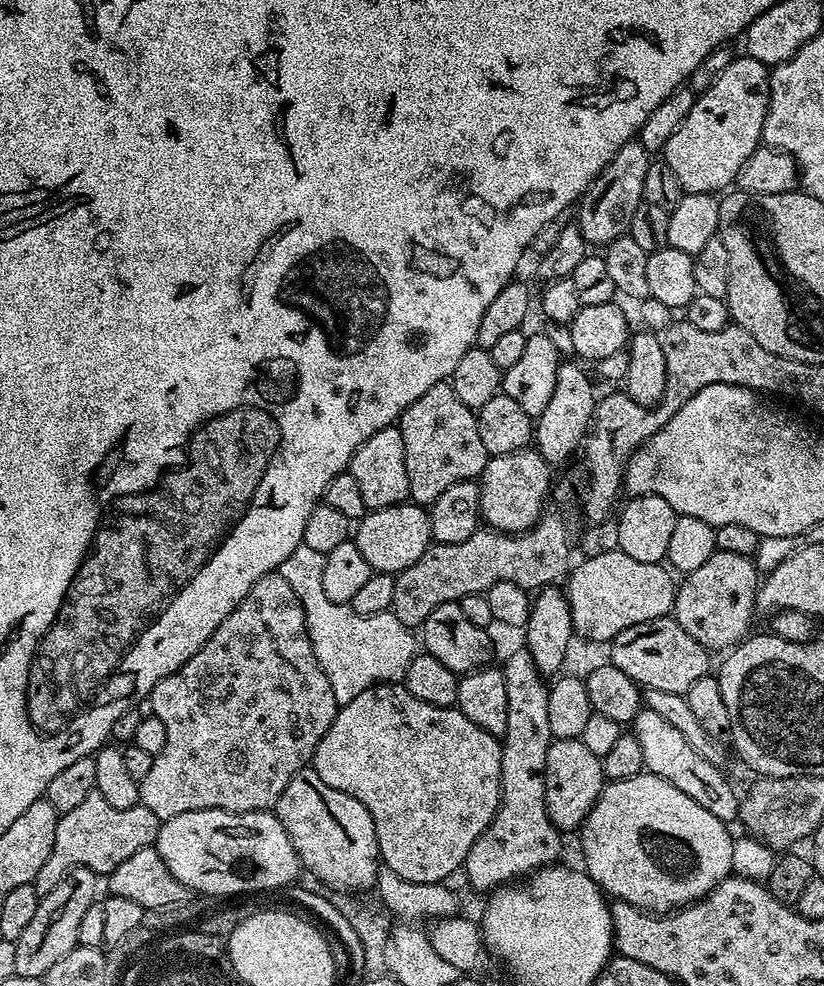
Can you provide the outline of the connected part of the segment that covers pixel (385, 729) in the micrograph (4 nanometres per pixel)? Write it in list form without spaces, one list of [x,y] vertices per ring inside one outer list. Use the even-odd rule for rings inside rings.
[[[395,683],[373,684],[343,705],[318,742],[311,767],[326,786],[358,798],[370,810],[381,861],[410,883],[444,882],[459,873],[470,846],[490,826],[500,805],[502,744],[497,736],[474,726],[459,708],[430,706]]]

